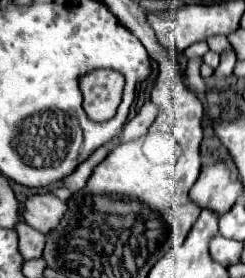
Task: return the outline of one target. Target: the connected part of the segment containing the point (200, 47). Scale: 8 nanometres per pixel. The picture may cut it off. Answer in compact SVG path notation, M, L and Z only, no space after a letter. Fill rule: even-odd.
M197 42L197 44L189 46L189 48L183 52L183 56L185 56L187 60L193 60L193 58L203 58L203 54L205 54L207 50L209 50L209 48L207 48L207 44L205 44L205 42Z

